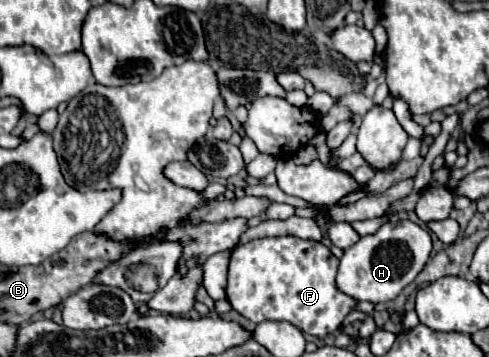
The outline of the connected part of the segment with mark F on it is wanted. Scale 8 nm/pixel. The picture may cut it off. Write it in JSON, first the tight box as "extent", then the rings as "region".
{"extent":[227,236,355,338],"region":[[[295,236],[253,240],[237,246],[231,254],[227,300],[233,310],[255,324],[285,320],[307,334],[323,338],[337,332],[343,318],[355,308],[355,300],[335,288],[337,264],[339,260],[331,250],[315,240]]]}

